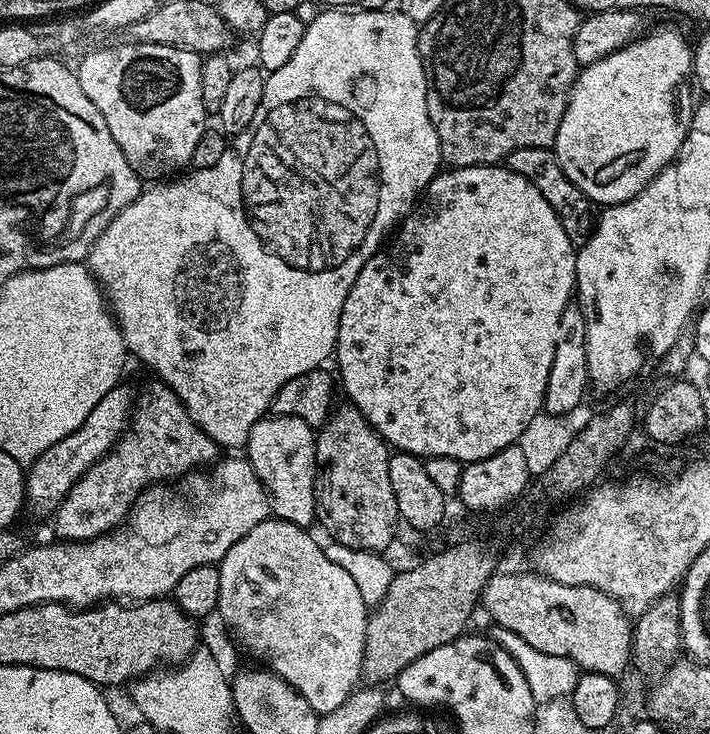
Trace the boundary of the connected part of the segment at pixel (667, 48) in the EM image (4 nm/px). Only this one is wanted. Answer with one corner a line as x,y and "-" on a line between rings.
660,28
657,32
650,32
641,35
624,48
579,69
576,83
572,85
572,93
568,95
568,109
565,110
562,122
558,126
554,151
562,170
566,174
566,178
570,178
570,182
574,182
574,186
578,186
578,190
585,192
588,199
598,206
621,204
637,196
659,172
664,171
677,159
685,133
691,128
694,109
694,101
692,102
692,92
694,93
693,45
691,43
688,45
687,38
676,28

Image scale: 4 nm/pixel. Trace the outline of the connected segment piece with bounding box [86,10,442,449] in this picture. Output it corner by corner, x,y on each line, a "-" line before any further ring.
321,10
318,18
314,18
314,22
304,25
302,42
298,42
298,50
294,50
290,62
286,62
286,66
278,66
278,70
267,73
262,102
258,106
258,114
254,114
254,122
250,122
250,126
246,130
242,130
238,135
231,137
228,149
222,154
222,158
218,158
218,162
214,162
214,166
209,168
197,168
187,174
180,174
175,178
168,178
163,182
156,182
145,187
139,198
130,202
130,206
123,208
114,218
114,222
110,222
110,226
106,226
106,230
102,230
102,234
96,239
91,250
88,251
86,261
88,271
95,276
96,283
100,285
108,301
109,309
116,318
116,324
120,327
120,333
124,336
129,353
135,359
137,356
152,371
155,379
160,380
166,386
170,386
170,390
174,390
174,394
178,394
178,398
186,406
190,418
194,418
194,422
199,428
221,449
243,449
247,445
254,425
269,415
278,390
282,390
282,386
286,386
286,382
290,382
290,378
298,378
298,374
306,374
315,368
324,368
327,365
327,360
329,363
333,359
336,339
338,338
338,322
342,318
342,306
346,306
346,294
350,294
350,286
354,286
354,278
358,278
362,266
366,266
370,257
375,252
381,251
382,245
385,243
384,235
388,231
391,233
403,221
404,217
416,207
424,189
428,187
428,183
436,177
437,172
441,171
440,143
438,142
438,134
434,130
434,122
430,122
430,110
428,109
428,79
424,73
424,63
418,50
420,28
405,12
399,10
388,11

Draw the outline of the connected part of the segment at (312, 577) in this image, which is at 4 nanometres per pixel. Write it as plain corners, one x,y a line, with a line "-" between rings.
269,518
258,522
250,534
238,538
218,565
216,612
250,655
257,656
267,671
281,676
310,702
316,713
323,714
338,710
361,683
370,606
362,600
362,593
350,574
326,558
325,545
310,533
308,528

